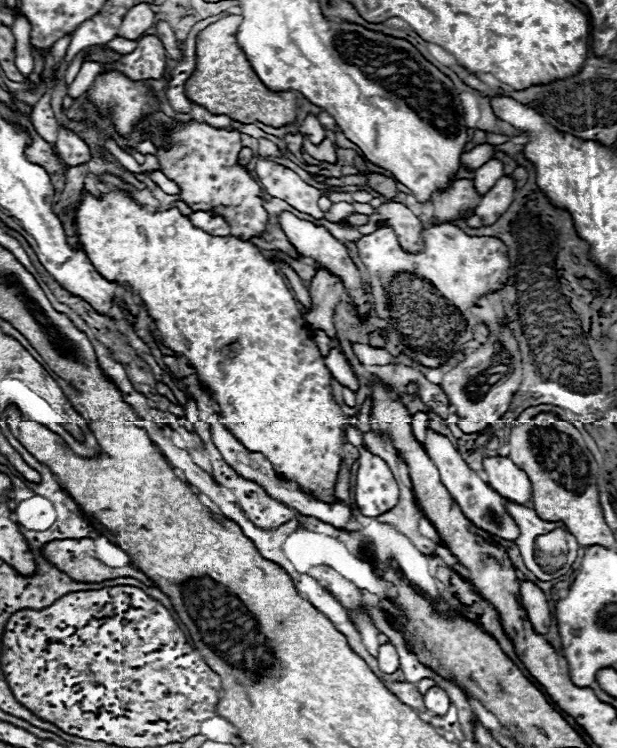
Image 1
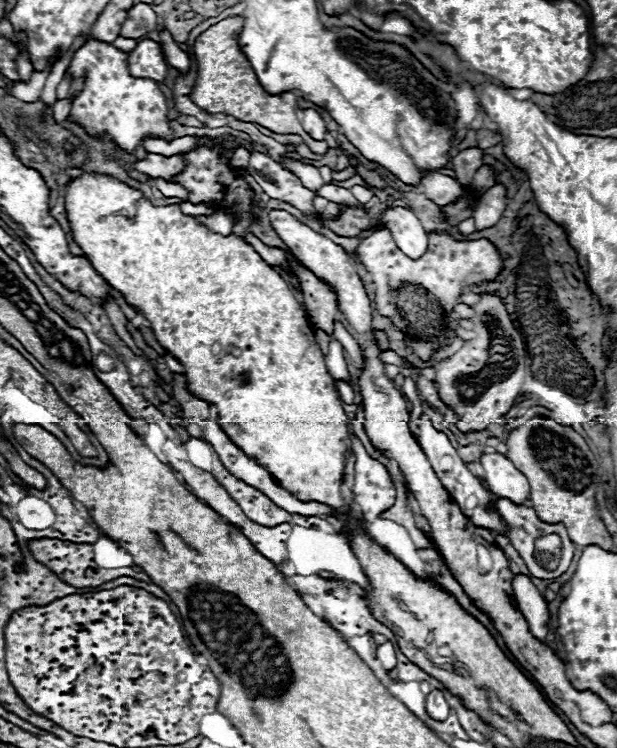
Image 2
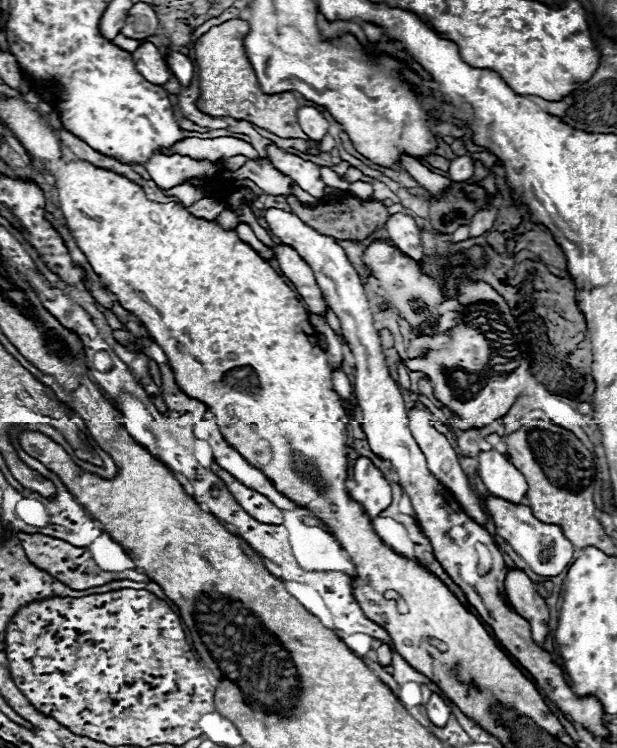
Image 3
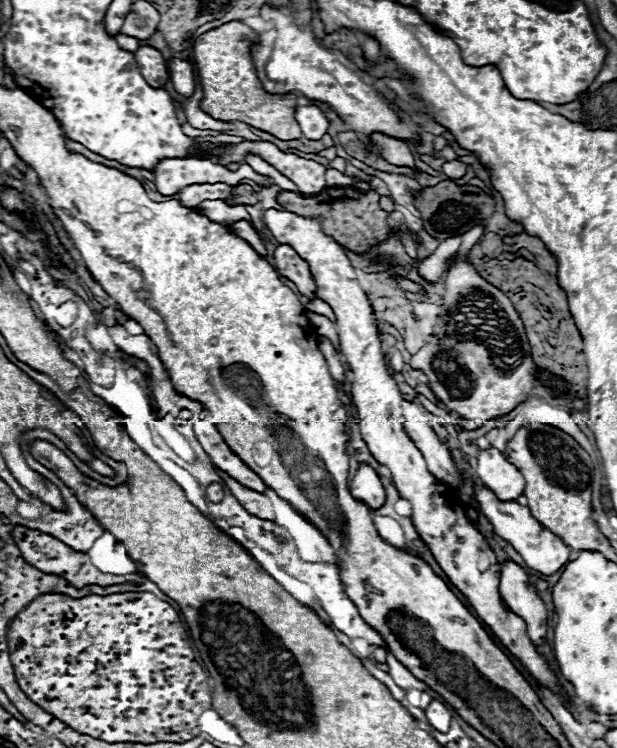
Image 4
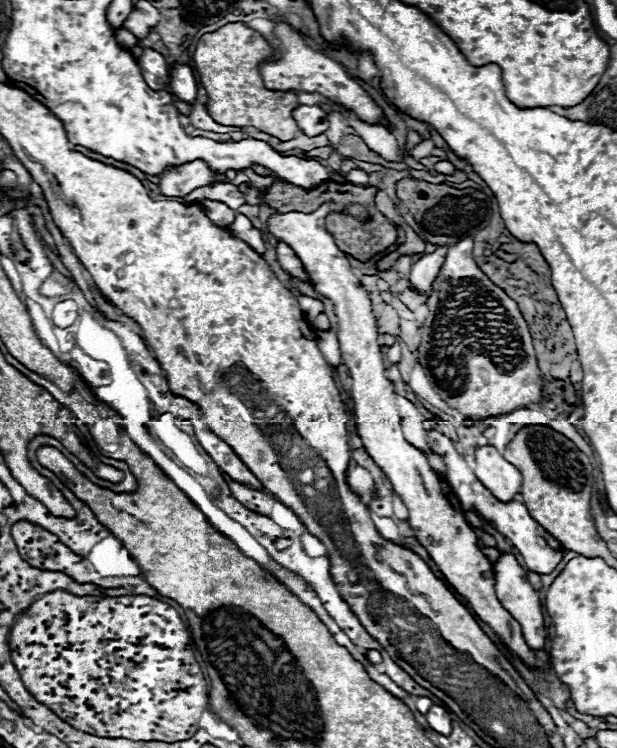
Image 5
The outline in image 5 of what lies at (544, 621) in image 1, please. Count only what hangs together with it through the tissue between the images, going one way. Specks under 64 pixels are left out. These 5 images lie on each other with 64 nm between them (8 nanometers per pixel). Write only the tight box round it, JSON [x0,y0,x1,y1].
[494,554,546,650]

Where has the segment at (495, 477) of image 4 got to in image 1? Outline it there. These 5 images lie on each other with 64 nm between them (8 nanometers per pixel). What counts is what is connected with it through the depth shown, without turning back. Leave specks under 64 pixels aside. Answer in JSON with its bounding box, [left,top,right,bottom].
[484,458,532,504]

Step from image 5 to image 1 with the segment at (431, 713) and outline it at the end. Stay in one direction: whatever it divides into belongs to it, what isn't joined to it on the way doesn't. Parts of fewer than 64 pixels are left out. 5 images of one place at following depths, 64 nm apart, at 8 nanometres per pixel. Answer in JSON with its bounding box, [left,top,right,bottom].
[424,686,450,716]

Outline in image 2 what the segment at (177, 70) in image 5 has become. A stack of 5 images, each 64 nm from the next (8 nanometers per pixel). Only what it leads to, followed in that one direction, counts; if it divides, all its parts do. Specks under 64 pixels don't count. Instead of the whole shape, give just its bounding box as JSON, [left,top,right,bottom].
[160,30,190,72]

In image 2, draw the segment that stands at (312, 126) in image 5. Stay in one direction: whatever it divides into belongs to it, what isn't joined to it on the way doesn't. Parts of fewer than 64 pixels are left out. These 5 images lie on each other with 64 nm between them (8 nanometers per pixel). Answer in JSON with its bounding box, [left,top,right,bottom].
[300,110,326,140]

